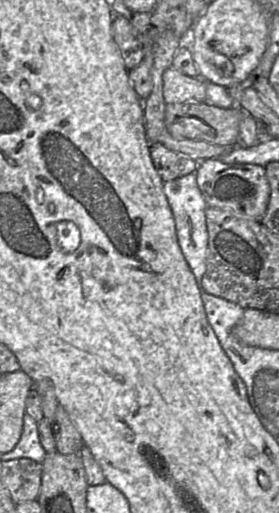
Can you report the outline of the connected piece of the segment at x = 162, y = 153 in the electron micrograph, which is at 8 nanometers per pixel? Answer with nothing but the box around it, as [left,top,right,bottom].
[150,142,200,182]

